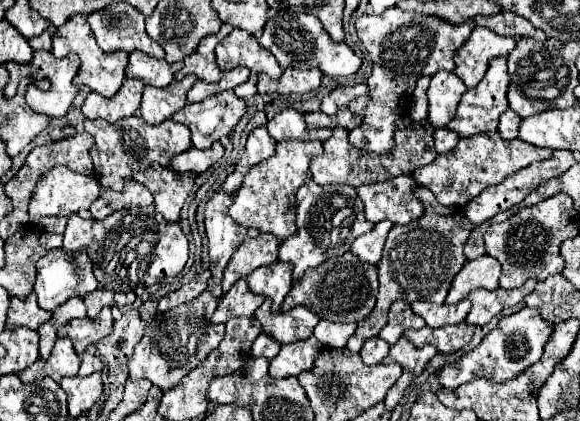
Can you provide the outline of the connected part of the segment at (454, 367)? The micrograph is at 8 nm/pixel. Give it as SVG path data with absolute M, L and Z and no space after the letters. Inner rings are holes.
M523 308L517 314L511 316L503 316L497 324L495 330L491 330L477 348L473 348L471 352L463 354L455 364L447 364L443 370L437 372L441 386L445 388L457 388L465 382L471 382L475 378L487 376L487 378L495 378L497 382L515 378L517 374L521 374L525 368L529 368L531 364L535 364L541 354L545 344L549 342L553 334L553 324L545 318L539 316L537 310L533 308Z

